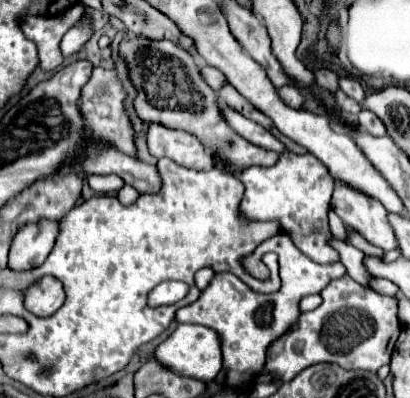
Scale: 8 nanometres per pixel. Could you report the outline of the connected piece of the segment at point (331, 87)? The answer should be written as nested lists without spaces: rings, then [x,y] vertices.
[[[317,69],[315,75],[317,75],[319,87],[323,87],[323,89],[329,91],[329,93],[337,93],[337,89],[339,89],[339,79],[337,79],[335,73],[331,73],[329,69]]]

